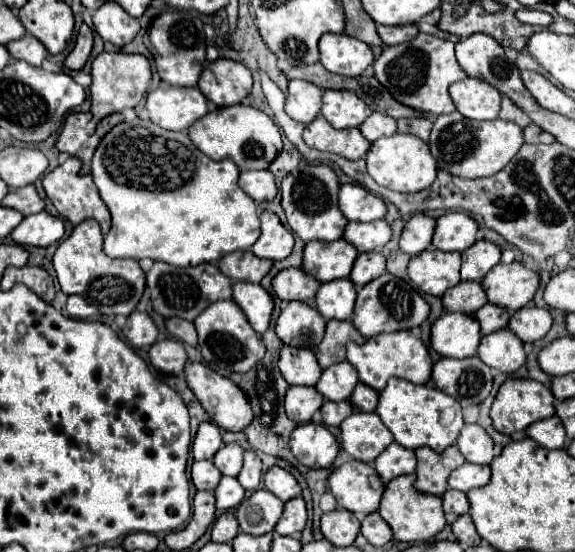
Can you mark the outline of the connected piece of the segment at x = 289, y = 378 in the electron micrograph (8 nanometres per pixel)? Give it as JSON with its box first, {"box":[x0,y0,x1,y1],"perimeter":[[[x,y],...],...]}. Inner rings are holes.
{"box":[278,346,322,386],"perimeter":[[[284,346],[280,350],[278,368],[290,386],[314,386],[322,374],[322,368],[310,348]]]}

